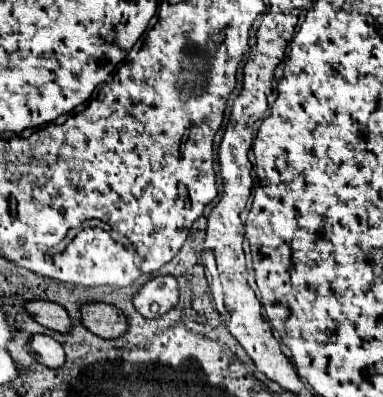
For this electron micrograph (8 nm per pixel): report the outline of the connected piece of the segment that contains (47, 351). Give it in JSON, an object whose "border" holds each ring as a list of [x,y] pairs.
{"border":[[[35,334],[29,338],[29,352],[37,362],[49,368],[59,368],[65,362],[65,352],[59,342],[45,334]]]}

